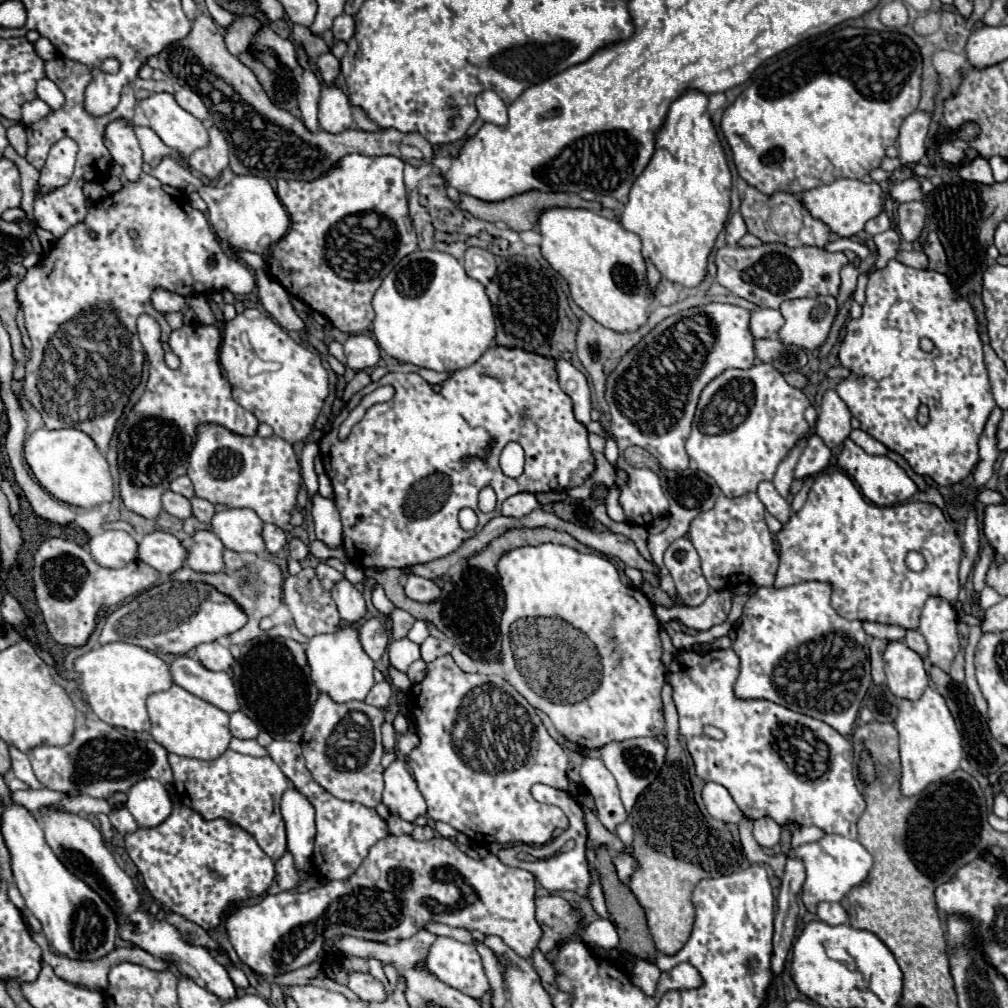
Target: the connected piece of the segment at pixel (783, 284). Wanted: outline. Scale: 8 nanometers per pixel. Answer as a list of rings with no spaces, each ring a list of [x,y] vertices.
[[[762,243],[758,247],[722,247],[716,251],[716,265],[718,265],[718,275],[716,281],[732,291],[734,295],[758,305],[758,307],[768,307],[768,309],[778,309],[780,303],[786,299],[816,299],[816,295],[832,295],[838,297],[840,291],[840,269],[848,265],[848,257],[844,253],[830,253],[820,247],[788,247],[784,243]]]

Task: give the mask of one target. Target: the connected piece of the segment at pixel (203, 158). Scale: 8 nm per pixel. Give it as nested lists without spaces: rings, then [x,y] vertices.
[[[210,127],[208,129],[208,147],[196,149],[190,155],[190,165],[194,171],[204,173],[206,177],[210,177],[210,181],[214,181],[226,167],[228,167],[228,143],[224,139],[224,135],[220,133],[218,127]]]

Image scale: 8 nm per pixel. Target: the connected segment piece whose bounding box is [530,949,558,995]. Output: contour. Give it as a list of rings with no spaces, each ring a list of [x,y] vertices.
[[[536,949],[536,951],[532,953],[530,961],[532,961],[532,967],[534,967],[534,971],[538,973],[538,977],[540,977],[540,981],[542,981],[542,987],[544,987],[550,995],[556,995],[556,993],[558,993],[558,987],[556,987],[556,983],[554,983],[552,963],[542,955],[540,949]]]

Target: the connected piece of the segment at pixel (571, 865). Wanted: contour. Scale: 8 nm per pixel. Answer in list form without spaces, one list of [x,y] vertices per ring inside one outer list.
[[[572,821],[570,827],[576,827],[576,847],[568,853],[558,853],[550,859],[536,859],[536,861],[518,861],[516,853],[520,851],[518,847],[508,847],[508,849],[500,849],[498,851],[498,859],[506,865],[512,865],[512,867],[520,867],[520,869],[526,869],[530,871],[536,881],[548,889],[548,891],[586,891],[588,885],[590,885],[590,869],[588,869],[588,861],[586,861],[586,827],[584,823],[578,821],[578,825]]]

